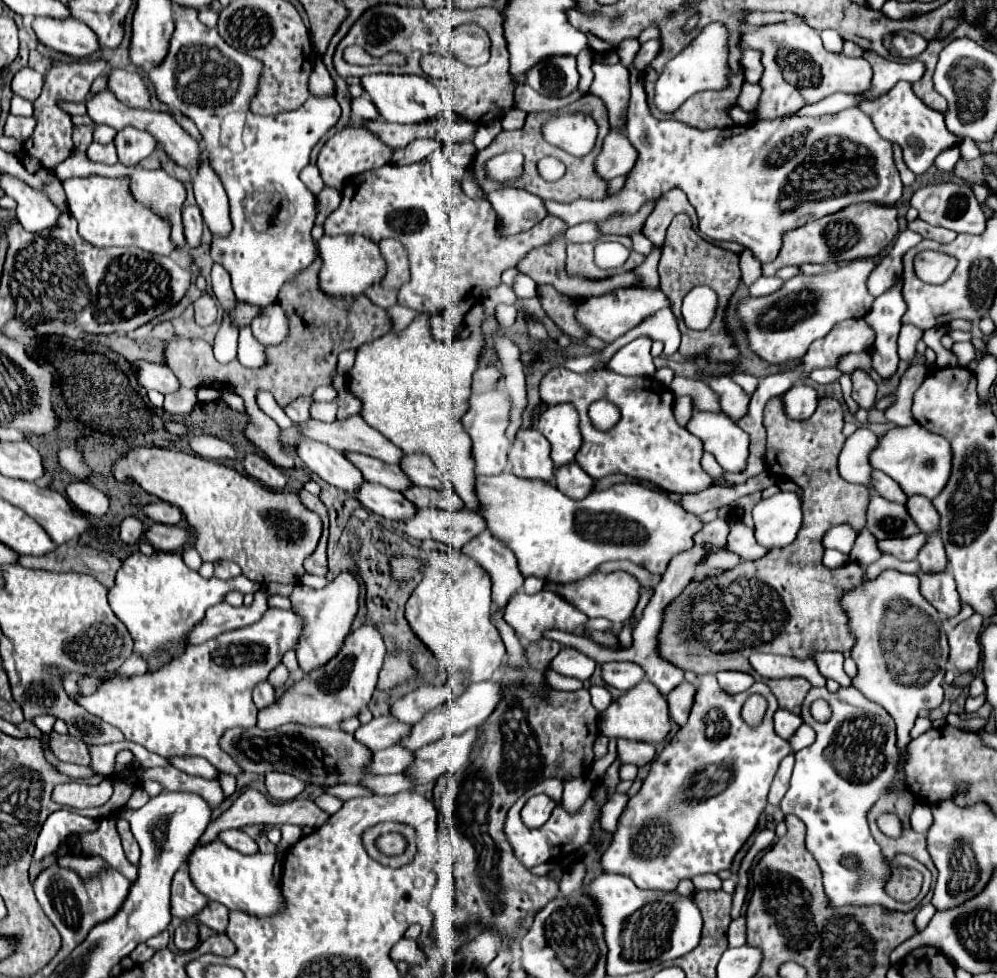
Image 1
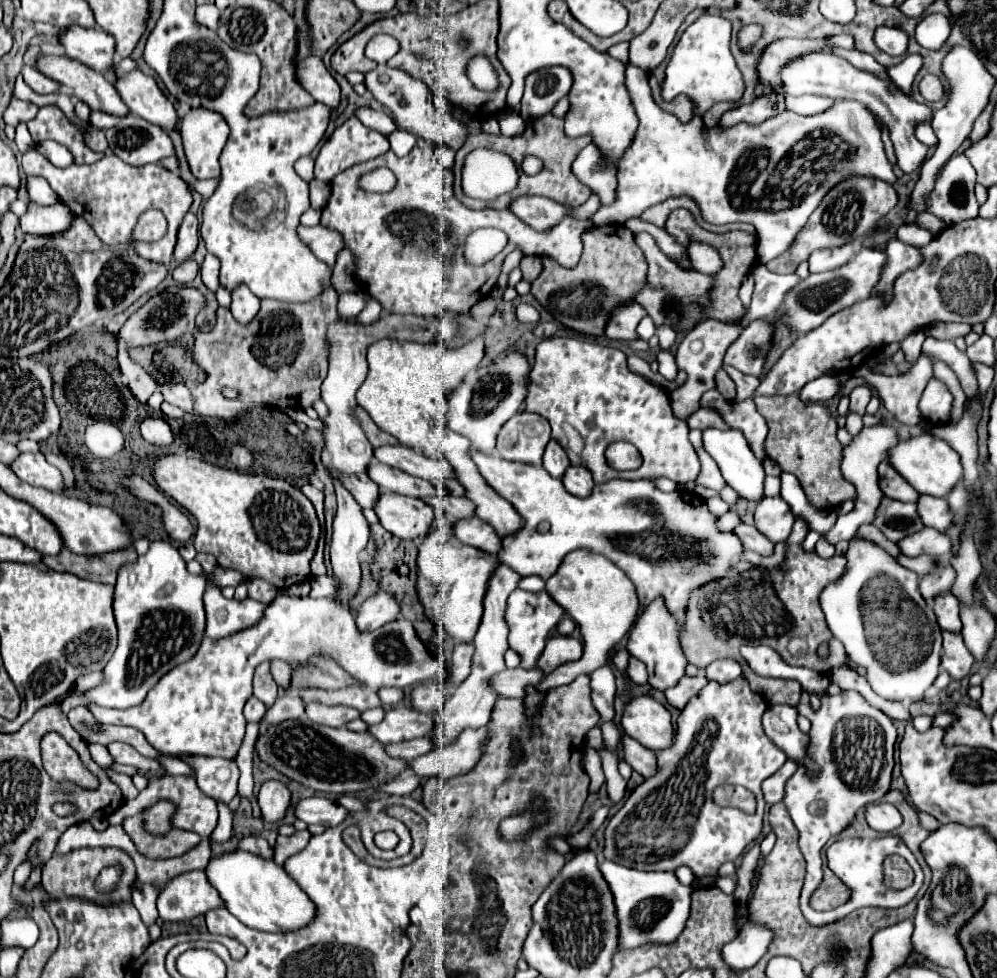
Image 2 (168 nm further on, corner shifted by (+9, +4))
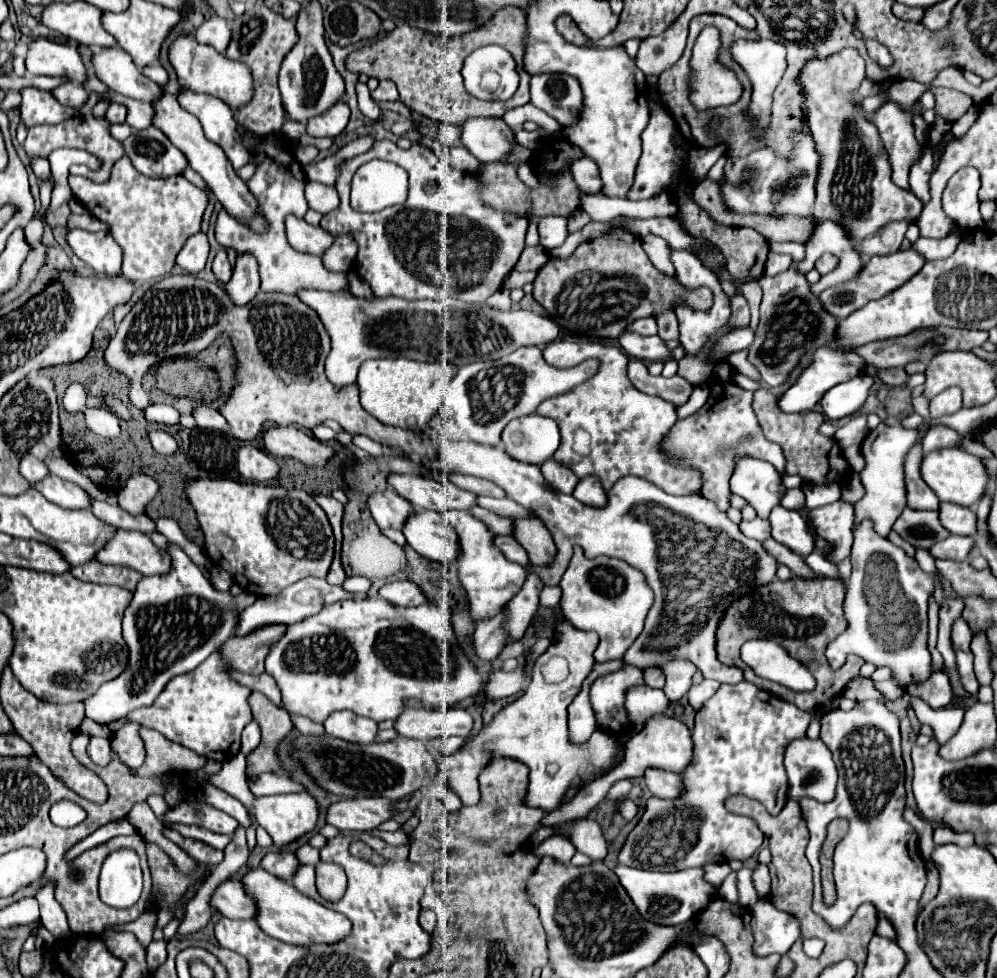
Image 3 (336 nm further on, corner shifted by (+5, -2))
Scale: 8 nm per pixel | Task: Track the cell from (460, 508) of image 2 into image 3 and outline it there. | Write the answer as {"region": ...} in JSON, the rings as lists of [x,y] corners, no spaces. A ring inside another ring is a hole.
{"region":[[[476,506],[476,508],[470,510],[470,512],[472,512],[478,520],[482,520],[492,532],[496,532],[496,534],[514,534],[514,520],[506,520],[506,518],[494,514],[494,512],[486,510],[486,508],[480,508],[480,506]]]}

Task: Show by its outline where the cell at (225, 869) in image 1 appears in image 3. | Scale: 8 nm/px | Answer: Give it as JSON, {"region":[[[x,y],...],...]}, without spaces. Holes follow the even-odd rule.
{"region":[[[256,868],[244,876],[244,886],[248,894],[256,900],[258,914],[256,922],[258,926],[272,938],[286,942],[286,944],[296,944],[296,946],[310,946],[310,944],[338,944],[344,940],[344,936],[350,936],[352,932],[352,922],[336,912],[330,910],[304,894],[296,892],[296,888],[280,878],[270,876],[266,870]]]}

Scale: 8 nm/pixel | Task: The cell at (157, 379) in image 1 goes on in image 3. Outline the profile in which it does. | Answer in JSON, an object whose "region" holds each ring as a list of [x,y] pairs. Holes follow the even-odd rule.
{"region":[[[200,406],[196,412],[194,412],[194,418],[196,418],[196,424],[200,428],[210,428],[210,430],[224,430],[224,432],[230,432],[230,426],[226,422],[226,418],[214,410],[214,408],[208,408],[208,406]]]}

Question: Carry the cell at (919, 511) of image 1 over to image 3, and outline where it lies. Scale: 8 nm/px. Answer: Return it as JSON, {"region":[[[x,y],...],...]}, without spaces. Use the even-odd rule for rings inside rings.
{"region":[[[940,504],[940,522],[946,530],[960,536],[976,536],[976,514],[970,508],[958,504]]]}

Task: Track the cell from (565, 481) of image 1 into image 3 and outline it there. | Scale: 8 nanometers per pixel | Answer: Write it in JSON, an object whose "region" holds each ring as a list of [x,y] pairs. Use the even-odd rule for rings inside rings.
{"region":[[[596,476],[582,478],[574,490],[574,498],[586,506],[596,506],[596,508],[602,508],[608,502],[606,490],[602,488],[602,484]]]}

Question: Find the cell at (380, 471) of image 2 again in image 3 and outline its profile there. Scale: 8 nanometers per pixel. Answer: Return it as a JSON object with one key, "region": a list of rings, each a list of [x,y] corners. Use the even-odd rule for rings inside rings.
{"region":[[[390,474],[388,484],[414,504],[416,510],[472,510],[476,506],[476,494],[458,488],[446,480],[434,480],[428,476]]]}

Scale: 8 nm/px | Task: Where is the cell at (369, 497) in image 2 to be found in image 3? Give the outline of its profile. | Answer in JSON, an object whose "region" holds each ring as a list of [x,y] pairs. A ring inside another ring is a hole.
{"region":[[[388,488],[386,492],[372,494],[368,500],[368,508],[372,512],[372,518],[382,530],[384,528],[402,530],[402,526],[414,512],[412,504],[406,498],[398,496],[398,492],[394,492],[392,488]]]}

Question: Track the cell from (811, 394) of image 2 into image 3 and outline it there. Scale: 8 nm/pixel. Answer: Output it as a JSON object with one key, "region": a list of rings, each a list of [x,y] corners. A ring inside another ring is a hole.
{"region":[[[860,374],[848,382],[842,382],[842,384],[830,388],[824,394],[824,398],[820,400],[824,414],[834,422],[842,420],[844,416],[852,416],[854,412],[858,412],[864,406],[872,384],[874,384],[874,378]]]}

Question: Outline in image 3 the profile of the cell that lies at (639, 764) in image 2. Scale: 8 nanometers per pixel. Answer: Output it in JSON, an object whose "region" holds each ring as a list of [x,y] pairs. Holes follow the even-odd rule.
{"region":[[[646,770],[644,774],[646,786],[648,790],[658,796],[658,798],[678,798],[682,796],[682,792],[686,792],[684,784],[682,784],[682,776],[674,774],[674,772],[664,772],[664,770]]]}

